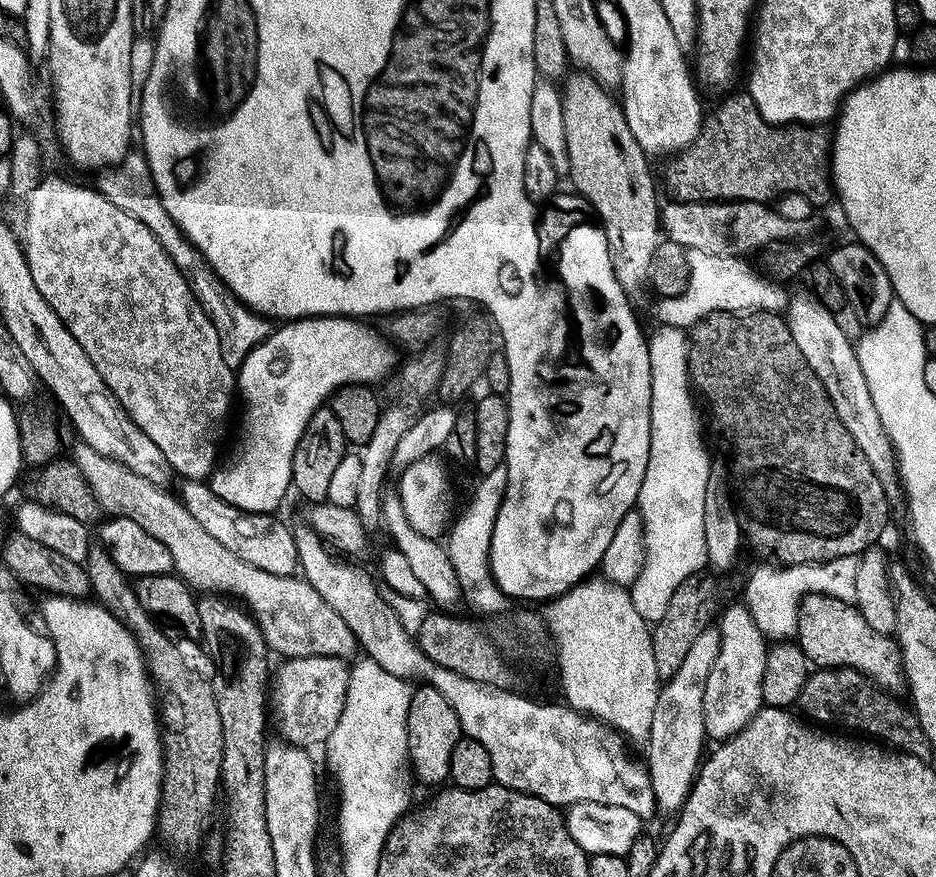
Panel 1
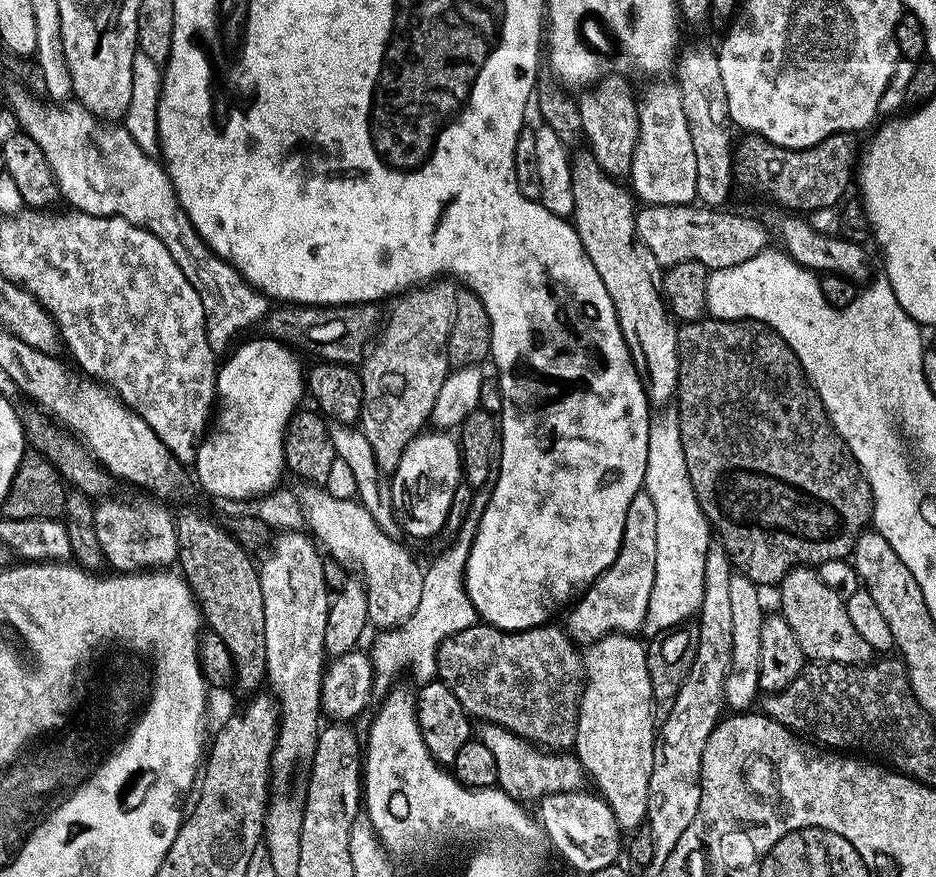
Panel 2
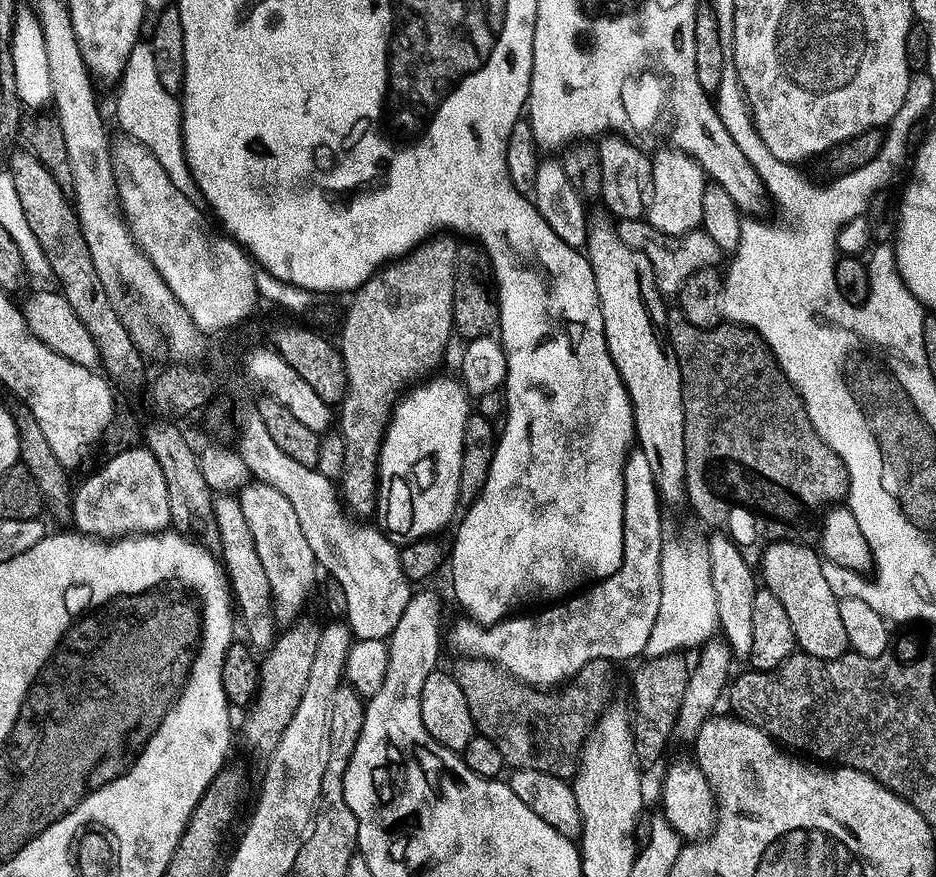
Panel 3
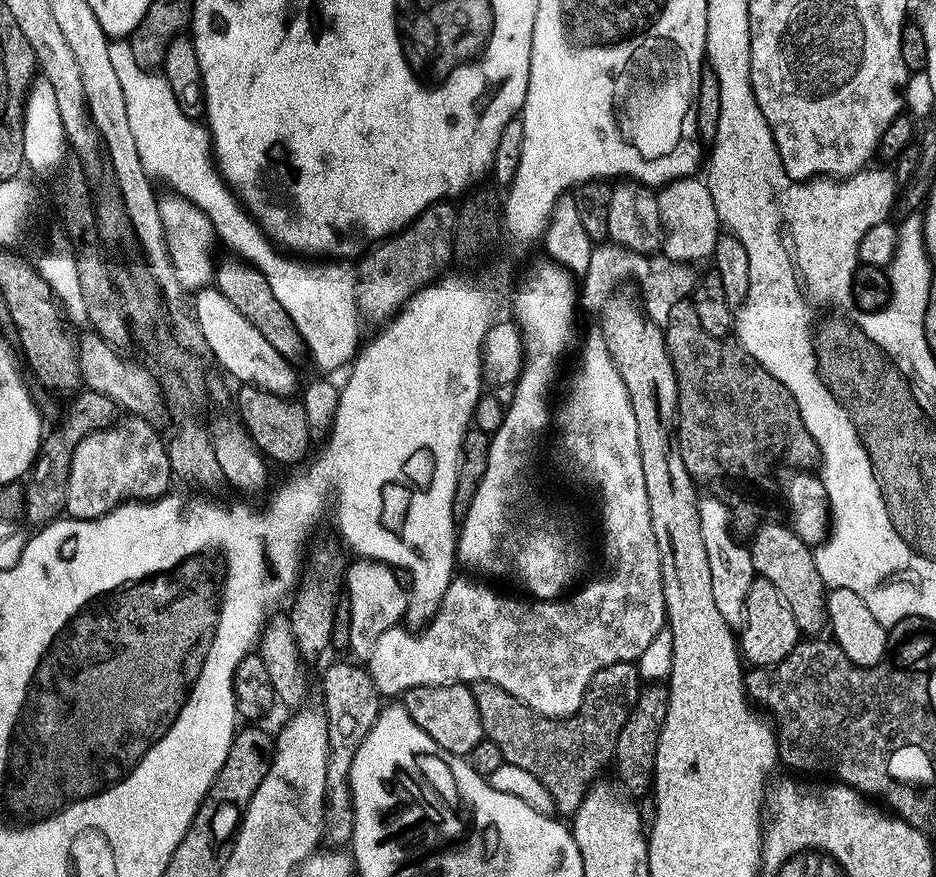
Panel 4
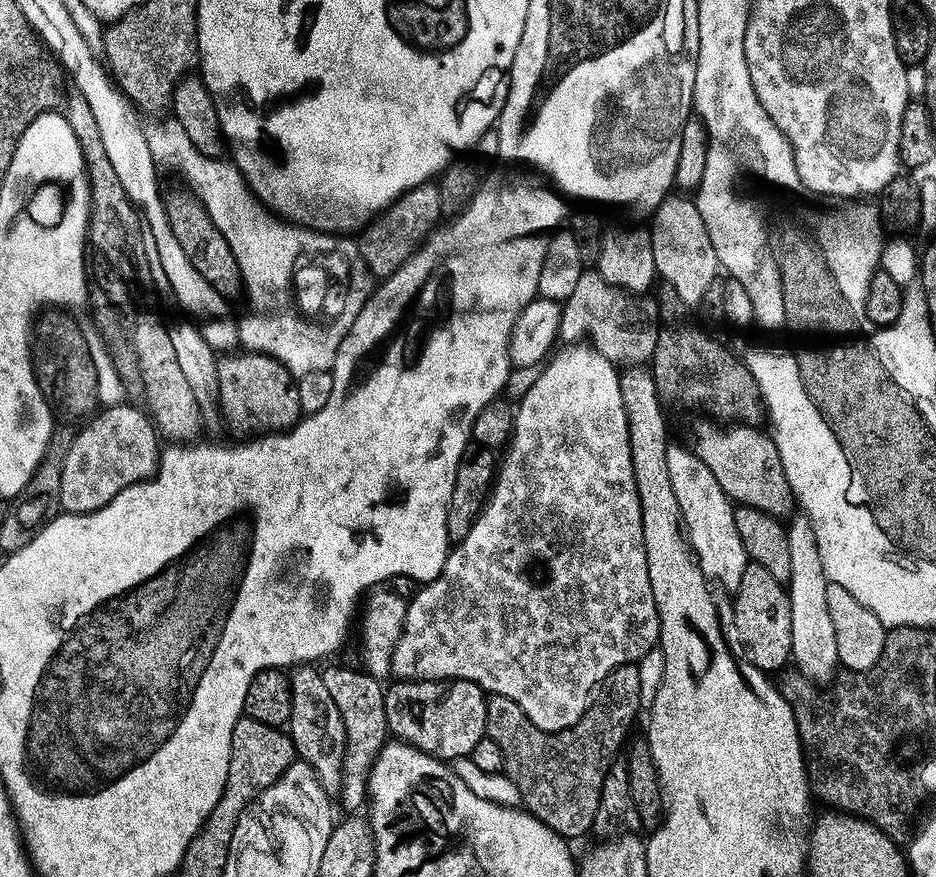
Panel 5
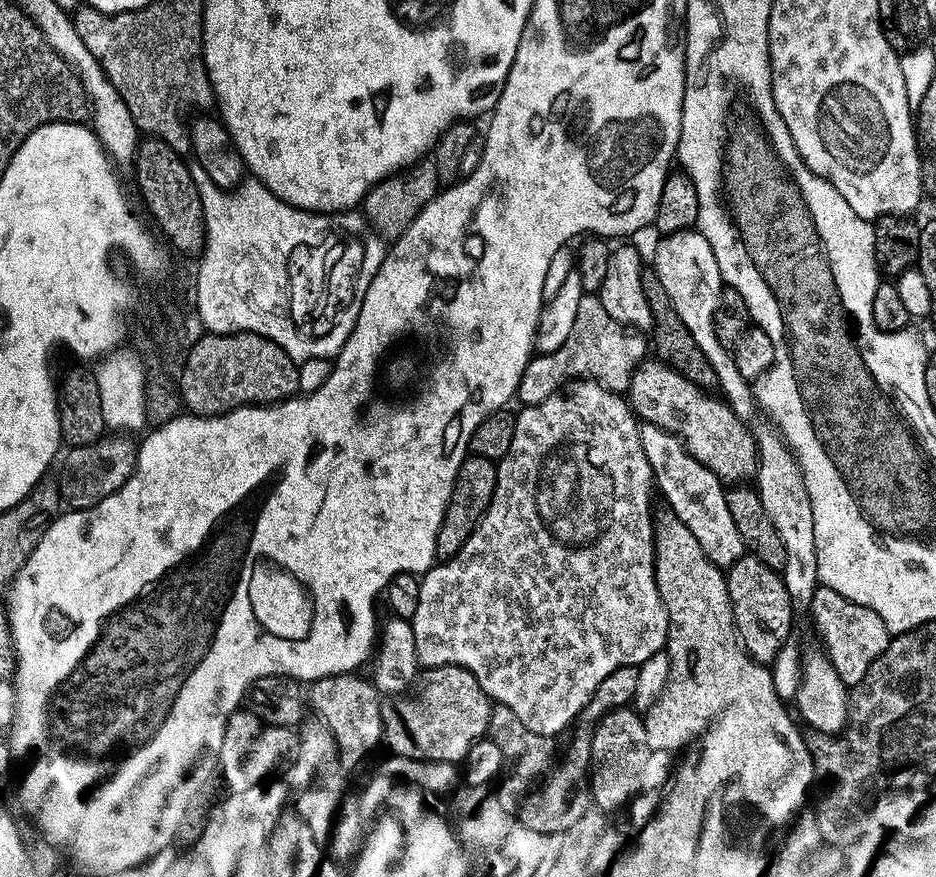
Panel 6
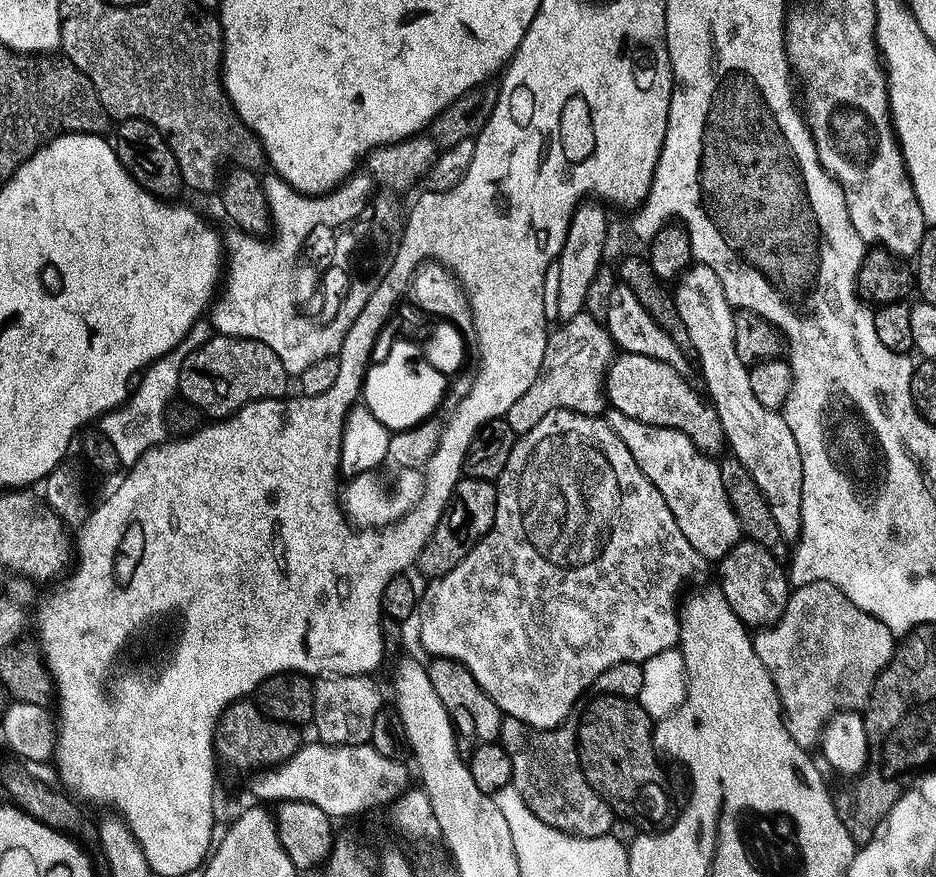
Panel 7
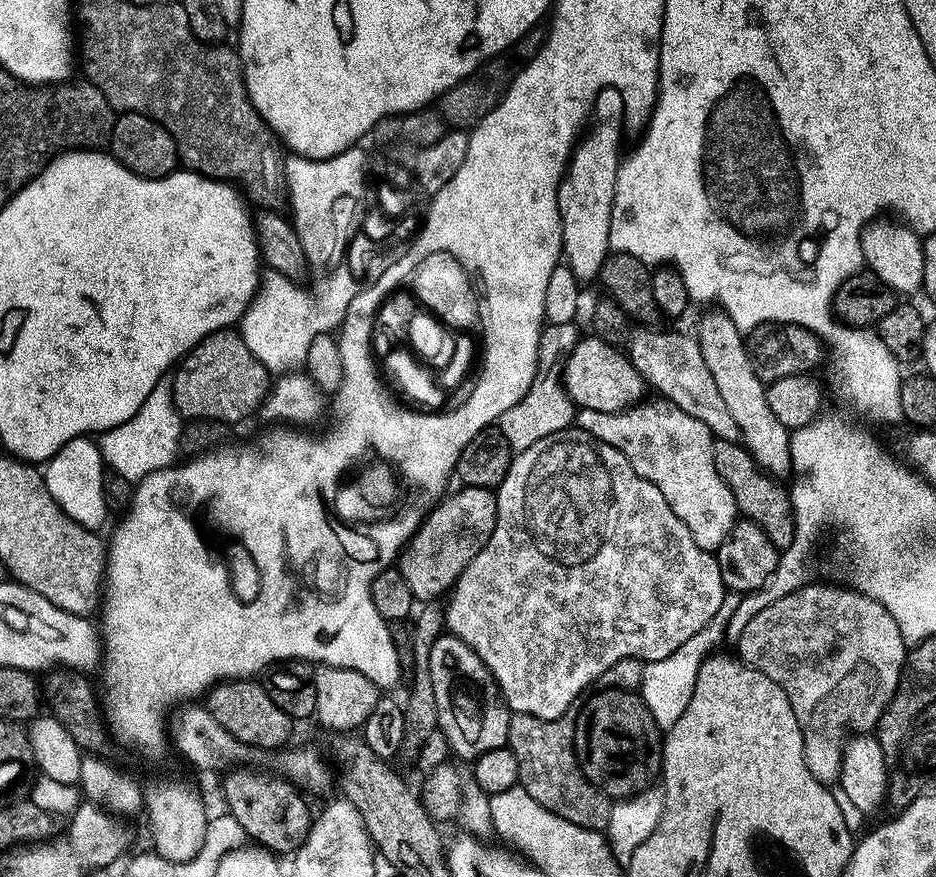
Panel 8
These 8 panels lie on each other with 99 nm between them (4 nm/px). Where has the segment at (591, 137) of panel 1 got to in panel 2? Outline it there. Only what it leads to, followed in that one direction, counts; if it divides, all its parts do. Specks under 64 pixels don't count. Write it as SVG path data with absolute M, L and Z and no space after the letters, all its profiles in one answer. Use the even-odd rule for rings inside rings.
M580 150L575 153L572 162L572 193L574 194L574 227L580 236L582 246L588 257L594 262L610 298L614 302L614 310L618 314L620 329L628 349L632 351L632 359L642 369L643 379L647 384L648 399L653 405L664 404L673 399L676 387L676 372L680 369L680 356L676 353L677 325L670 319L669 309L663 295L658 291L657 281L640 265L636 257L636 248L632 245L637 239L636 212L632 208L634 196L623 183L617 182L604 172L591 151Z

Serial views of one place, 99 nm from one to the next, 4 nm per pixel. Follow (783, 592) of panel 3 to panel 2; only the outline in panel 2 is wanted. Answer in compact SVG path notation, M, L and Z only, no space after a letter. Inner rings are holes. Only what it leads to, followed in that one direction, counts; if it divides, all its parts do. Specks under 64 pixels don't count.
M794 567L779 582L780 592L779 615L790 622L790 630L794 630L798 638L798 646L802 646L805 657L812 662L868 662L874 653L854 624L850 622L850 614L845 597L837 589L821 580L815 567Z

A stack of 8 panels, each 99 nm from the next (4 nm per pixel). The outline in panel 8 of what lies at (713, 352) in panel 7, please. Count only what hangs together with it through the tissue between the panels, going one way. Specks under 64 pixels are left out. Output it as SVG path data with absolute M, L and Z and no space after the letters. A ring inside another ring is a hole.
M723 310L708 312L700 320L700 325L694 330L694 337L701 346L702 357L706 360L707 369L710 370L711 377L714 378L715 385L718 386L719 393L722 394L723 401L730 412L737 428L740 431L740 440L748 453L756 459L756 465L763 468L769 476L784 478L792 472L792 451L790 450L790 432L782 422L774 416L770 406L767 405L766 384L754 374L754 366L750 366L748 349L742 339L742 332L736 329L737 321Z

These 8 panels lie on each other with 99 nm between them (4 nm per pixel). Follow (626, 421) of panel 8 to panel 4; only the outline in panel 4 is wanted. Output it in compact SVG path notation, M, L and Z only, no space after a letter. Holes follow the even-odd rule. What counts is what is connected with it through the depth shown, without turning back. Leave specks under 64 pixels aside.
M708 494L705 497L697 503L696 510L698 530L702 530L702 546L706 546L706 562L710 562L710 590L714 590L714 606L718 606L718 614L726 618L733 630L738 630L744 624L746 594L753 580L757 579L752 553L749 545L741 542L733 532L728 507L716 496Z

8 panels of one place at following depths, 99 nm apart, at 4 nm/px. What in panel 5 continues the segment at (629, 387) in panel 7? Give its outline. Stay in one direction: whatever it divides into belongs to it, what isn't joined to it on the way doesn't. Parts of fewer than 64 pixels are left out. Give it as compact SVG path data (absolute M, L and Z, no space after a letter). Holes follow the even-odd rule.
M708 418L700 420L702 421L696 423L692 430L692 451L706 464L710 474L718 478L718 486L722 486L728 499L740 506L747 505L760 512L769 512L777 518L787 517L793 511L791 508L792 504L794 508L794 497L777 444L771 435L753 425L723 426Z

